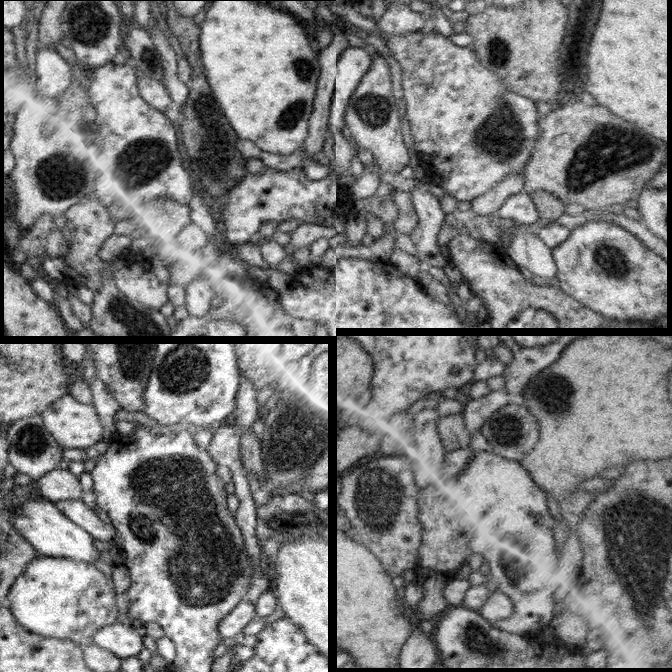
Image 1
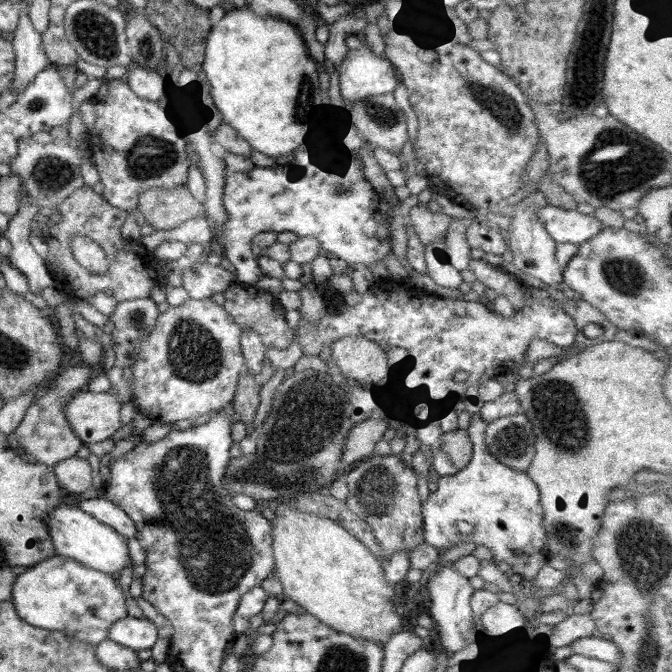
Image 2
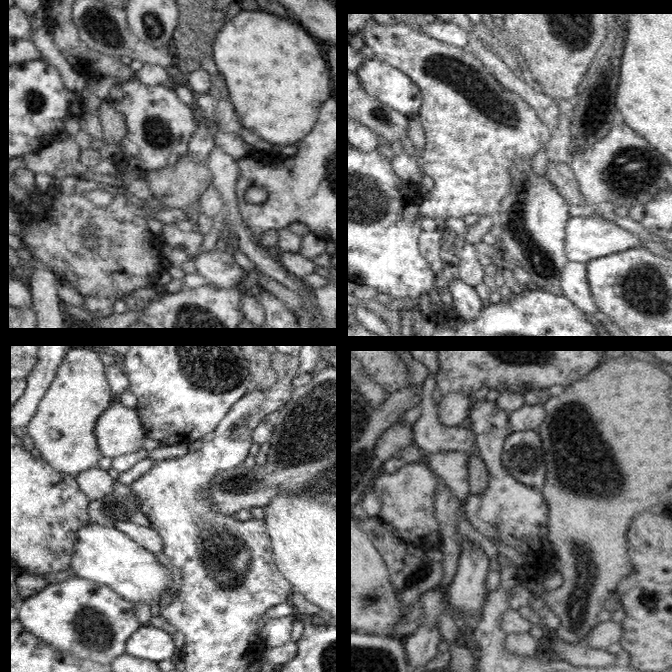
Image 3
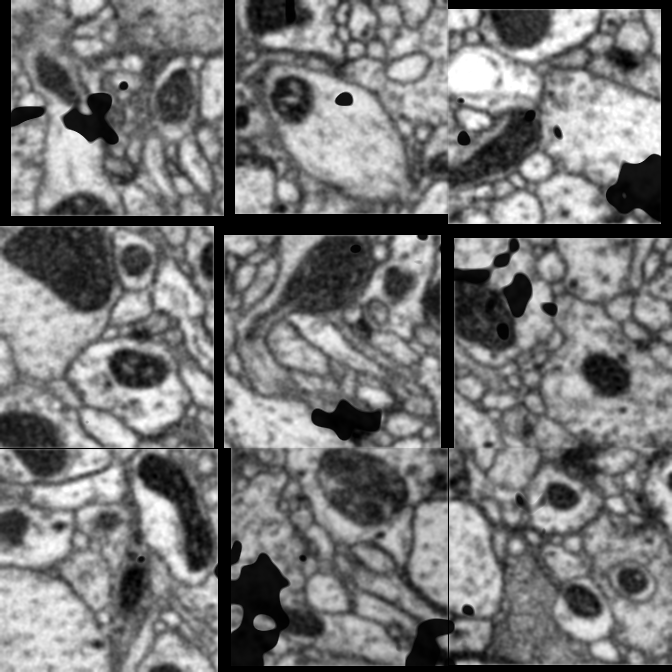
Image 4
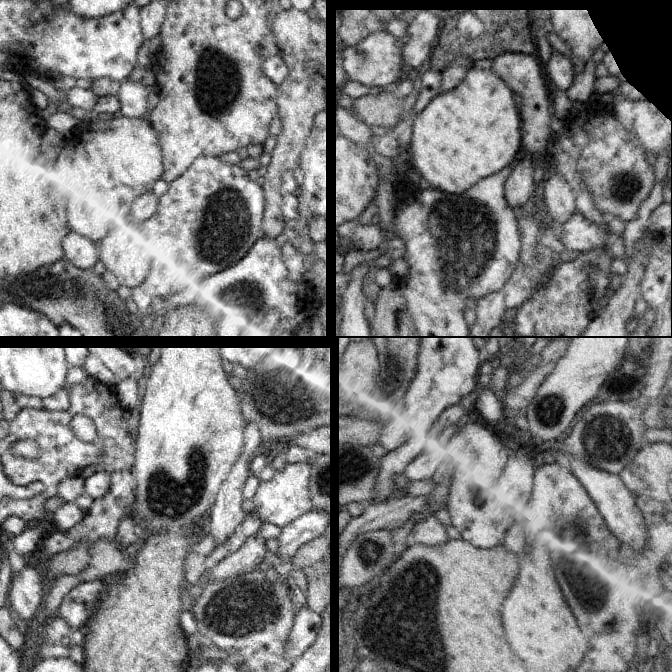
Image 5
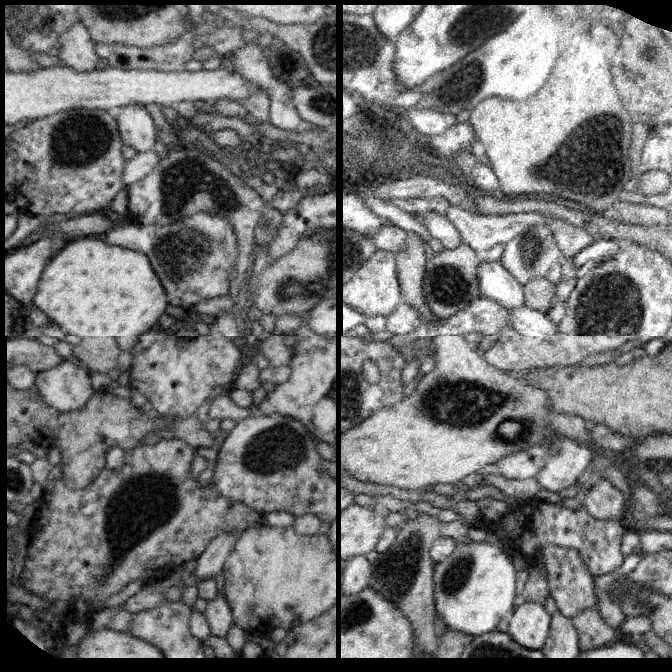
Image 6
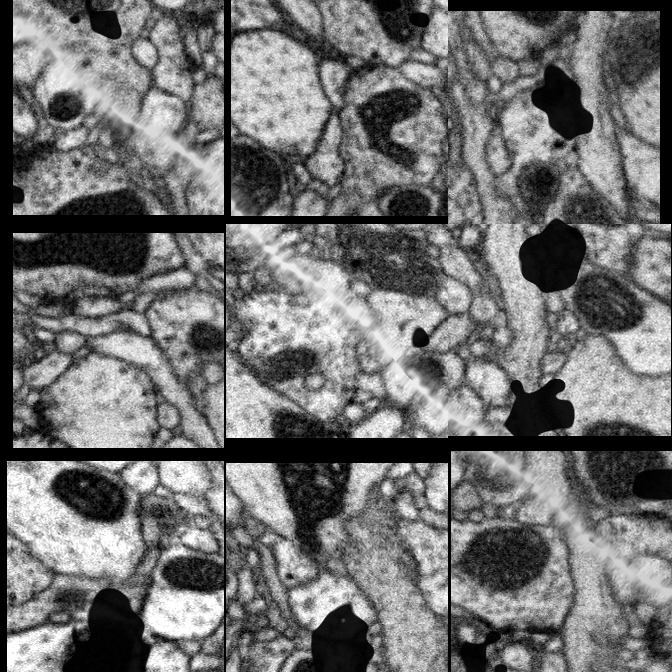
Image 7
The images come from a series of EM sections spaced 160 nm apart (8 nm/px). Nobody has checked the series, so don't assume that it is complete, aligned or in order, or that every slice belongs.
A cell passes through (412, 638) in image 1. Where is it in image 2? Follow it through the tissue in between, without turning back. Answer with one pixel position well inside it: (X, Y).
(417, 671)

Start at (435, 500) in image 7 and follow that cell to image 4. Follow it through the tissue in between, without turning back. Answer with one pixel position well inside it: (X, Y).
(217, 75)

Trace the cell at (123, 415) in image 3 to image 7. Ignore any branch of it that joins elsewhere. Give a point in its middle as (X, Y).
(180, 470)

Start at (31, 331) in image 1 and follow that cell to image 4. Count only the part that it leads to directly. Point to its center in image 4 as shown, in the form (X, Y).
(667, 284)

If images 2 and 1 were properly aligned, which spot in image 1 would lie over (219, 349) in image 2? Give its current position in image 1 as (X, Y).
(214, 360)

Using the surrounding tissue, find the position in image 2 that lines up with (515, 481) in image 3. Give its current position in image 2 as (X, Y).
(501, 467)

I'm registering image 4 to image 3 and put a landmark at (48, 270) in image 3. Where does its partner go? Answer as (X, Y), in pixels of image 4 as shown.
(642, 353)

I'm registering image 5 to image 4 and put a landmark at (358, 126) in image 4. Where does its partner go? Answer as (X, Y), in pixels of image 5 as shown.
(157, 441)

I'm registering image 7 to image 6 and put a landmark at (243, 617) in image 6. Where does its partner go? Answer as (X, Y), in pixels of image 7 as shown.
(44, 395)

